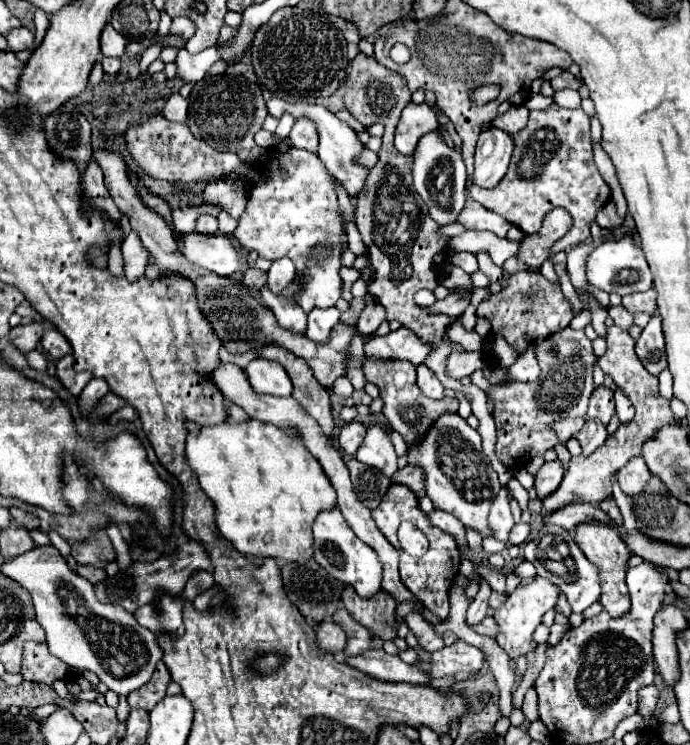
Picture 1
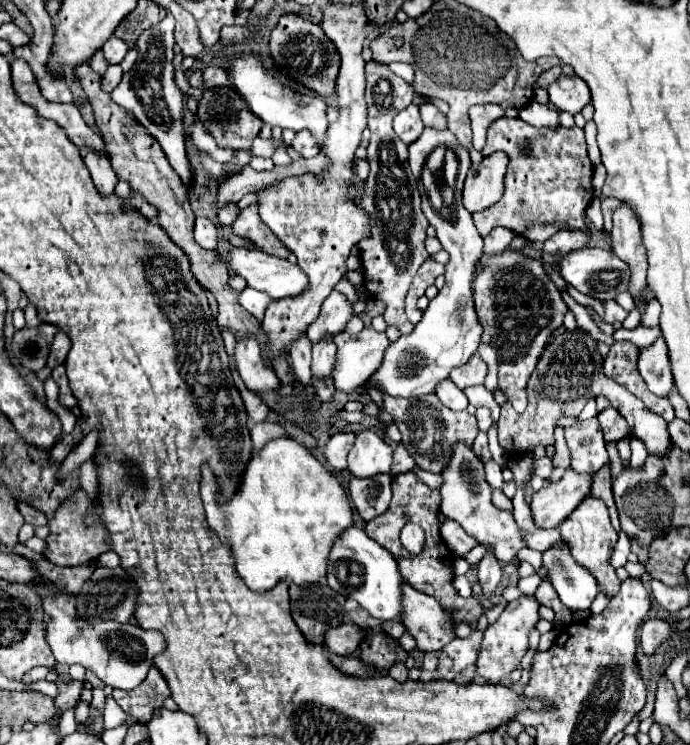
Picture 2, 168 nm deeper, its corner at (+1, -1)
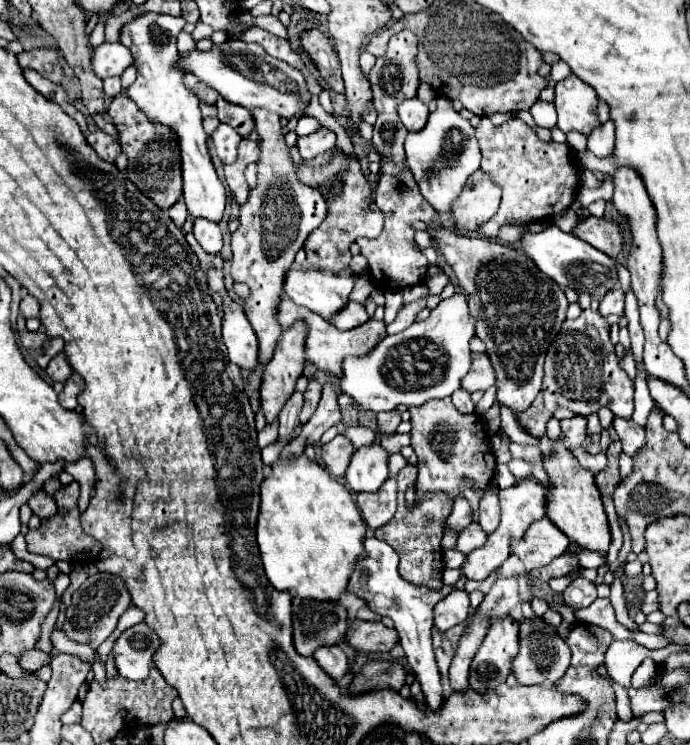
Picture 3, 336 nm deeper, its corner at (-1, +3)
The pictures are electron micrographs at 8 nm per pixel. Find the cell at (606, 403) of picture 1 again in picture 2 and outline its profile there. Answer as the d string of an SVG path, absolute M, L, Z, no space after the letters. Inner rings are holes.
M608 407L602 413L598 413L596 419L600 421L606 441L620 441L622 437L626 437L630 433L624 417L620 417L620 413L614 407Z

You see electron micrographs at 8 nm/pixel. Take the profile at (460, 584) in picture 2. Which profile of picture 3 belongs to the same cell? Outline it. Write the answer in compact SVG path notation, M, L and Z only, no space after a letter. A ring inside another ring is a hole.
M366 537L364 549L366 549L368 557L358 561L358 567L354 569L354 573L350 577L348 591L366 599L368 607L372 611L376 611L380 617L388 615L394 621L394 629L400 635L400 645L404 647L408 665L410 665L416 681L422 687L426 705L432 711L438 711L444 703L444 693L442 693L442 685L440 685L440 671L438 671L438 665L436 665L434 651L432 651L430 631L432 631L432 625L434 625L432 623L434 621L434 605L440 599L444 599L450 591L453 591L454 586L444 585L442 589L436 591L436 589L430 589L426 585L418 587L414 583L404 581L398 573L398 553L390 545L386 545L384 541L380 541L376 537Z

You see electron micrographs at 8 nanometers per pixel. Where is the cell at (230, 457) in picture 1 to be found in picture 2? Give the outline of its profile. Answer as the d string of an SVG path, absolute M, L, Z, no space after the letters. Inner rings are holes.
M286 437L272 439L260 451L252 451L236 493L224 501L220 501L222 487L218 483L218 477L212 473L210 465L204 463L200 495L204 501L208 525L218 533L220 541L230 547L236 561L236 571L254 591L272 589L276 581L286 577L287 581L292 579L298 585L318 583L326 575L328 549L332 547L332 541L340 535L342 529L352 525L354 515L354 507L338 479L308 449Z

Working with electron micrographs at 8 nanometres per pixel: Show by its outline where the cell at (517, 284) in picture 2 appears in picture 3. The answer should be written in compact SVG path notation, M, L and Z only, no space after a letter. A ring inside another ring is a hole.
M444 227L432 231L432 241L438 253L454 269L458 277L458 287L468 299L470 315L476 319L476 335L486 343L486 353L496 371L498 403L510 407L516 413L526 411L542 389L542 367L546 351L550 347L550 341L558 335L562 321L566 319L568 299L562 287L554 285L550 277L546 277L538 267L534 267L534 263L520 249L502 245L498 241L490 241L484 237L462 237Z

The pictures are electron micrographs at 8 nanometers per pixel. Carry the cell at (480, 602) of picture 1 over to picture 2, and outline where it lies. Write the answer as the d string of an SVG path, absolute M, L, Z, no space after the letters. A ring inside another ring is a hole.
M488 549L484 559L478 563L478 583L482 585L482 595L490 597L496 591L500 579L502 579L502 565L494 557L492 549Z

